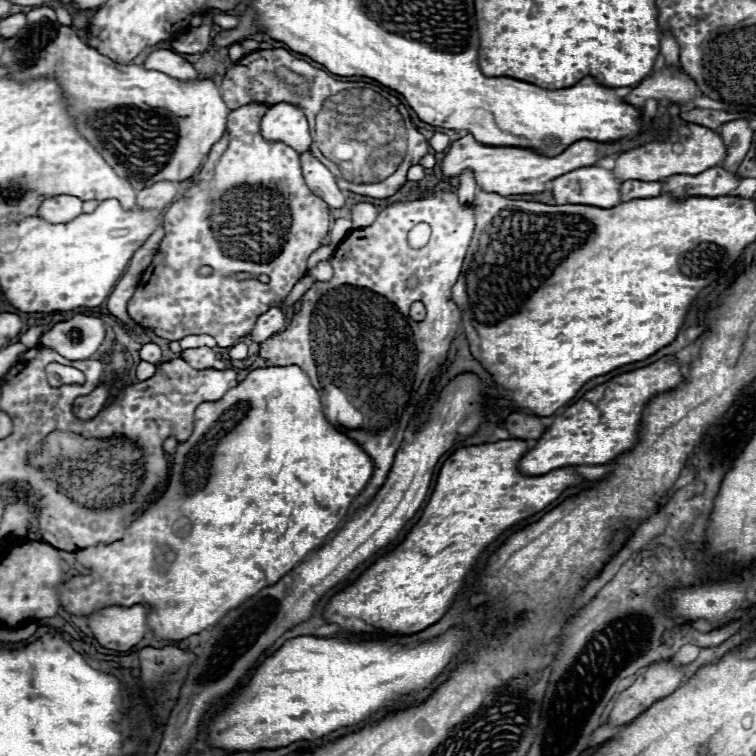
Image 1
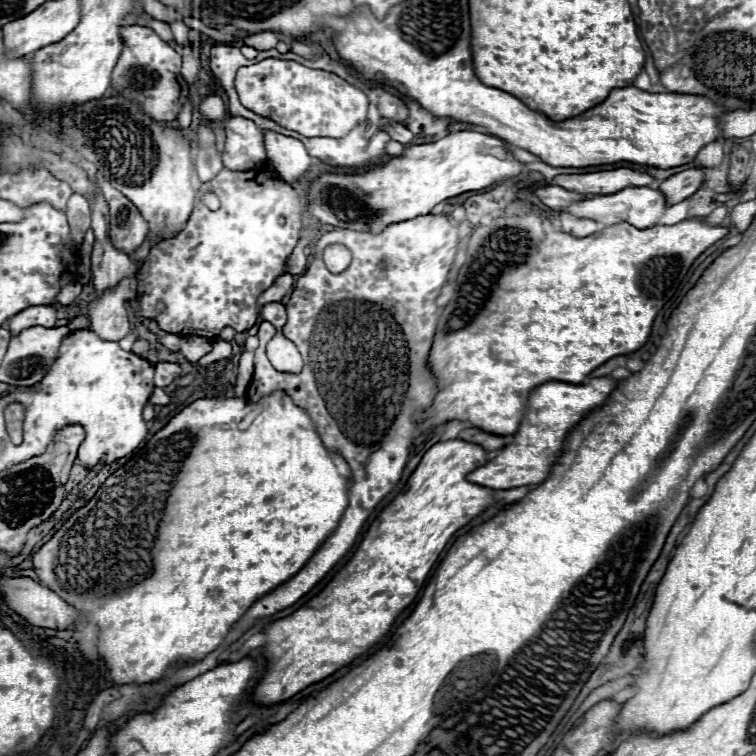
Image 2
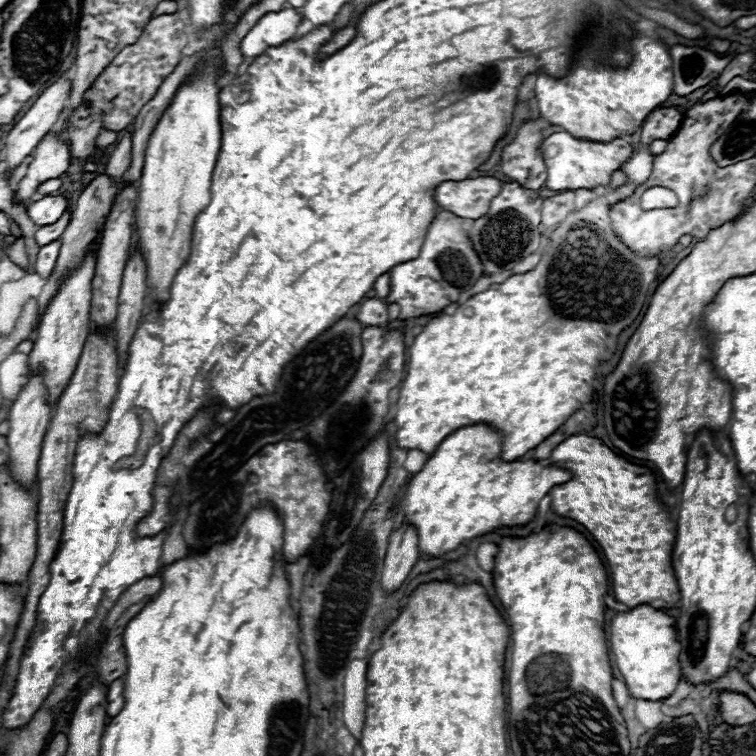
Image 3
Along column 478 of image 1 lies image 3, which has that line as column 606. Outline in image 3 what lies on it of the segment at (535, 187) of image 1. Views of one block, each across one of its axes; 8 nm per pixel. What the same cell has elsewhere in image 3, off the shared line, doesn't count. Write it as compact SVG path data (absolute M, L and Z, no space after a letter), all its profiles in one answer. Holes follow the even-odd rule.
M556 132L542 142L542 156L546 164L546 188L550 190L578 190L588 188L594 190L598 186L608 186L612 172L616 172L630 156L634 148L622 138L614 142L586 142L576 140L568 132Z

